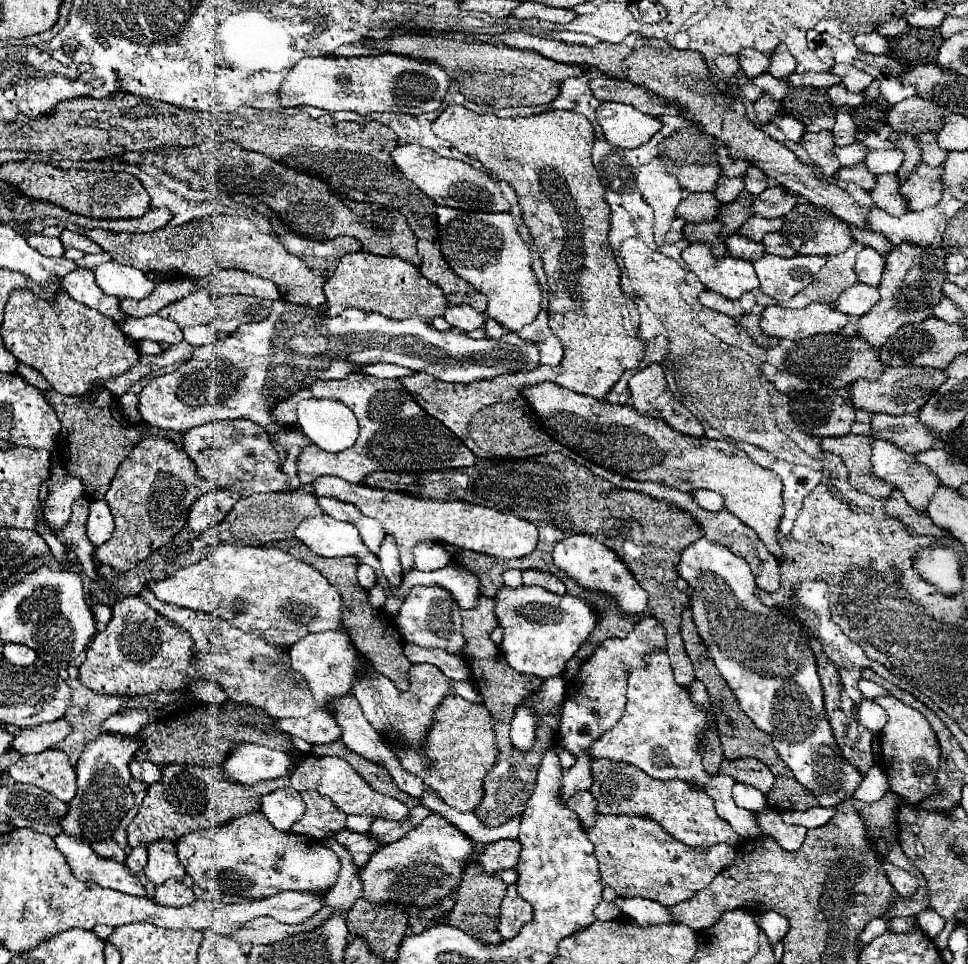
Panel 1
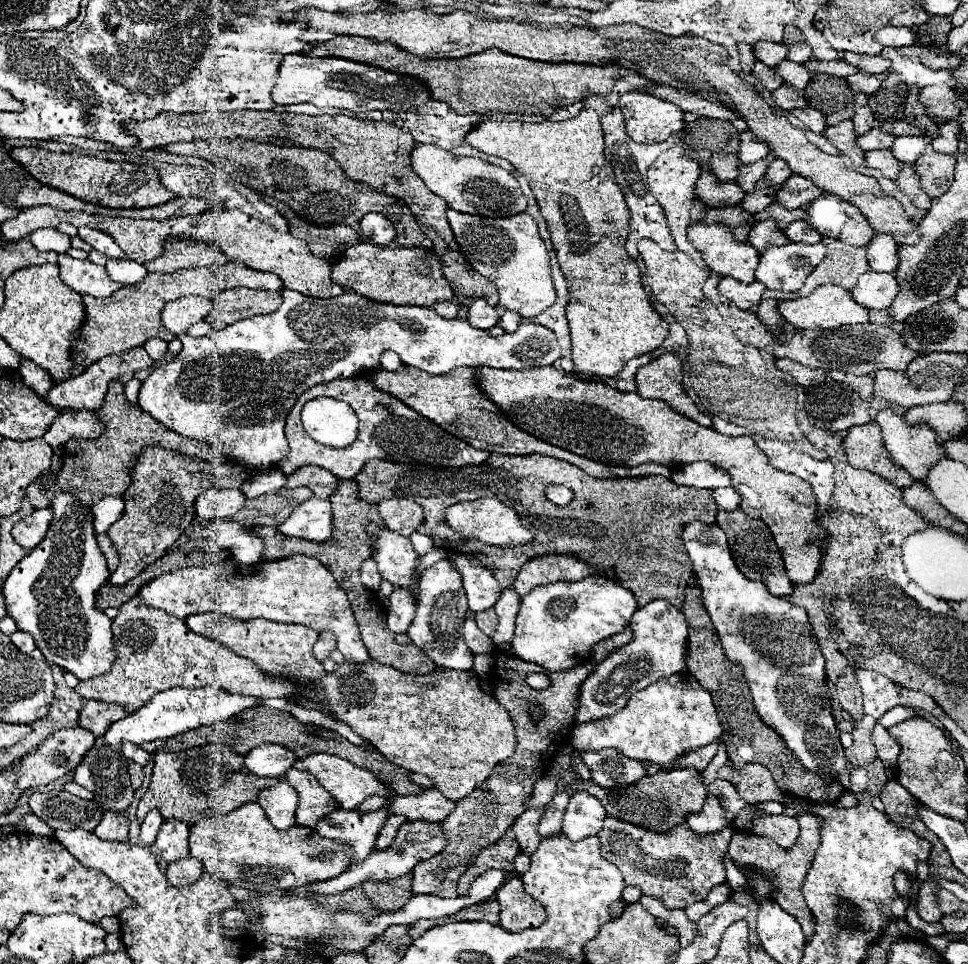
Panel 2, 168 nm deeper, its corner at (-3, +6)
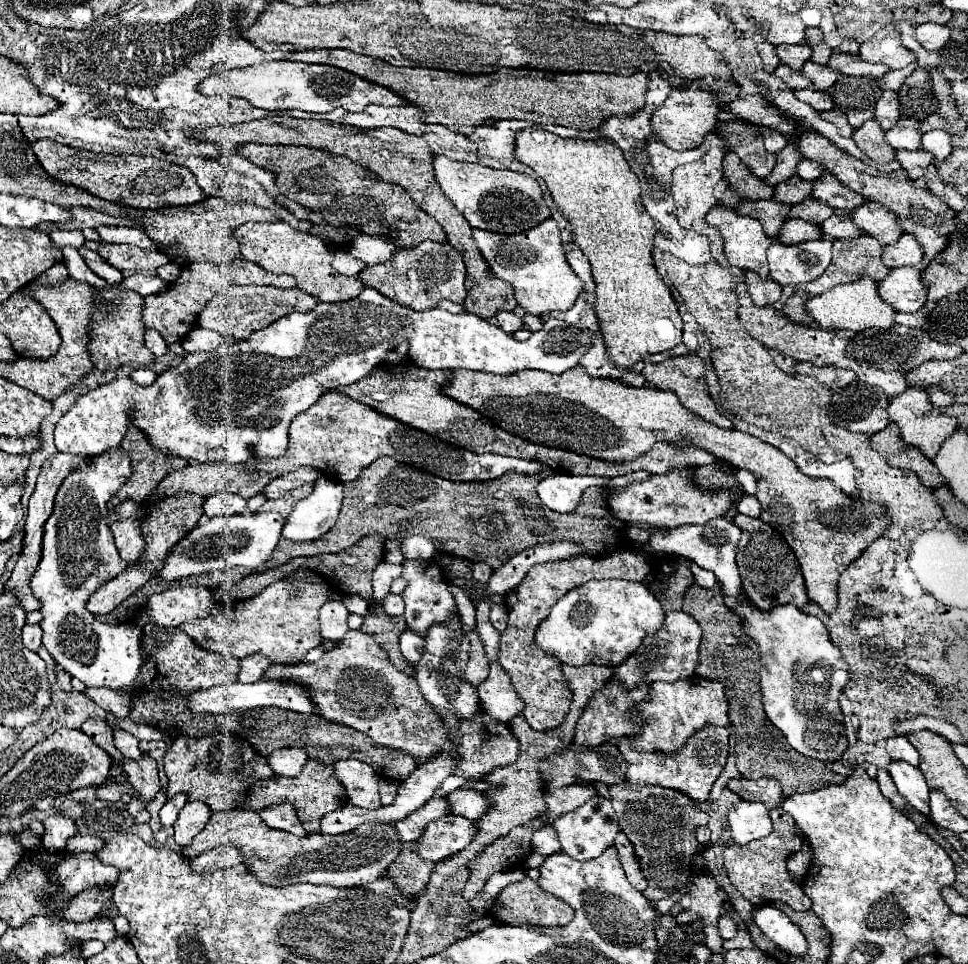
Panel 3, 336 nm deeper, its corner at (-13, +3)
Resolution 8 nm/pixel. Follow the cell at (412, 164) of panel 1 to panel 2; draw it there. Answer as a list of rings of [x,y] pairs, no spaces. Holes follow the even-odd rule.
[[[416,144],[412,150],[412,168],[424,180],[428,190],[442,196],[450,208],[458,212],[504,218],[526,210],[526,198],[518,188],[518,182],[506,170],[488,164],[480,158],[454,156],[432,144]]]

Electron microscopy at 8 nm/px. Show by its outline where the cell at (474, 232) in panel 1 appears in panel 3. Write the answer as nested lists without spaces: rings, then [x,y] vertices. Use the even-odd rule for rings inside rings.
[[[552,217],[538,227],[518,235],[500,235],[474,229],[474,239],[494,275],[514,287],[518,305],[532,315],[572,309],[578,295],[584,291],[582,279],[572,271],[566,261],[560,229]]]

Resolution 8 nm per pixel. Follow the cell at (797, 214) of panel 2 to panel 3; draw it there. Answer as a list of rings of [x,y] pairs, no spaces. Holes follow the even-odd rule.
[[[808,197],[806,201],[802,201],[802,203],[798,203],[798,205],[794,205],[792,207],[792,211],[790,211],[790,217],[792,219],[806,219],[806,221],[810,221],[810,223],[822,223],[822,221],[826,221],[828,217],[832,217],[832,213],[834,213],[834,207],[830,207],[830,205],[824,205],[824,203],[820,203],[818,199],[814,199],[814,197]]]

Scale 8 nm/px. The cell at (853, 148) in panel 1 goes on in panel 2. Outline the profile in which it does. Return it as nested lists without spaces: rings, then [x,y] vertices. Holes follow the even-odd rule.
[[[872,128],[870,132],[866,132],[864,136],[858,136],[856,138],[856,146],[864,152],[868,150],[882,150],[882,148],[890,148],[894,142],[894,136],[878,130],[878,128]]]

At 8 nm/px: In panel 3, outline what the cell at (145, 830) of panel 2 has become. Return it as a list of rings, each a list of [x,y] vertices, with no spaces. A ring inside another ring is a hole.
[[[174,795],[174,799],[172,797],[168,799],[168,803],[160,811],[160,819],[162,819],[164,827],[172,827],[174,825],[174,821],[176,821],[180,809],[186,805],[186,801],[188,801],[186,795]]]

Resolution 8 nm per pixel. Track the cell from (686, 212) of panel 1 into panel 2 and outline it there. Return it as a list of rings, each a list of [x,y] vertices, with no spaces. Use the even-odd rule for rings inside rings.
[[[702,170],[694,194],[708,208],[736,206],[744,198],[744,190],[740,186],[734,182],[720,182],[710,170]]]

